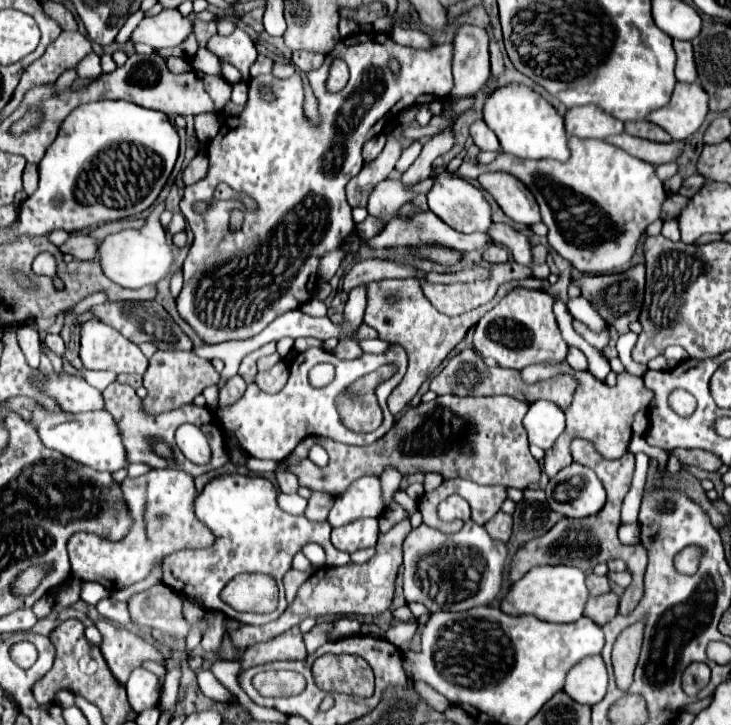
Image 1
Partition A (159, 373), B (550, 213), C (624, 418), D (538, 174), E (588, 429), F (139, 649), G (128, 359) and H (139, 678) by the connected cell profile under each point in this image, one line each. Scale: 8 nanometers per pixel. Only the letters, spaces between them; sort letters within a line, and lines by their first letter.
A
B D
C E
F
G
H

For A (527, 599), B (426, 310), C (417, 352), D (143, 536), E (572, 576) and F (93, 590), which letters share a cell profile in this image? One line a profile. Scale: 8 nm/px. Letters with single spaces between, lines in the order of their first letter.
A E
B C
D
F

